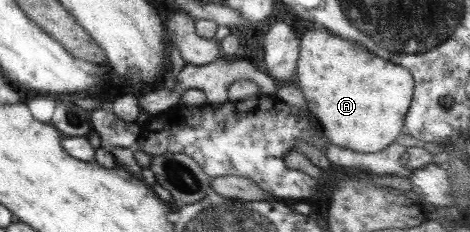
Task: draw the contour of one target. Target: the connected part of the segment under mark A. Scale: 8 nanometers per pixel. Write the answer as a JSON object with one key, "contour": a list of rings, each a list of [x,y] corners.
{"contour":[[[323,27],[298,32],[299,52],[294,74],[294,83],[304,94],[310,114],[322,128],[322,134],[336,146],[359,153],[384,150],[394,143],[403,130],[403,120],[413,93],[413,78],[405,68],[394,66],[374,54],[368,58],[368,50],[356,42],[340,40]]]}

